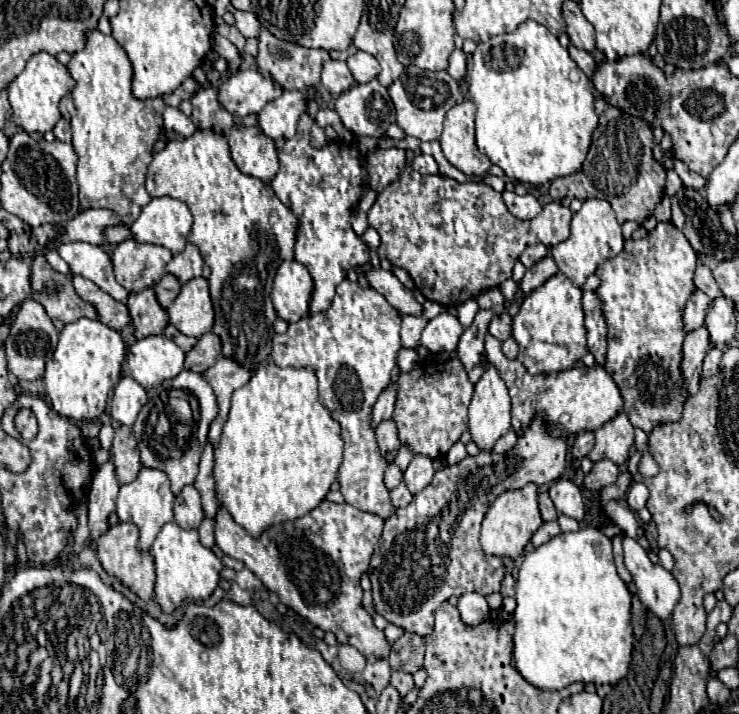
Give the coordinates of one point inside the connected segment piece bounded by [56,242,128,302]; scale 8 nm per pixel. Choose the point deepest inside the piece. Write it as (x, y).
(92, 262)

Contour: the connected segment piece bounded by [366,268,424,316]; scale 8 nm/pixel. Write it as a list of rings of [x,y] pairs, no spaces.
[[[382,268],[378,270],[370,270],[366,274],[370,286],[376,292],[382,292],[382,296],[386,296],[386,300],[400,312],[400,314],[410,314],[410,316],[422,316],[424,308],[422,304],[414,298],[412,290],[408,290],[392,272],[386,272]]]

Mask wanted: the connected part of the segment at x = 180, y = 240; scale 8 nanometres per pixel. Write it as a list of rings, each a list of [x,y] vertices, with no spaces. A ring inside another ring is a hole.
[[[170,196],[152,198],[130,226],[130,234],[138,242],[158,244],[172,254],[182,252],[188,232],[192,228],[192,214],[188,206]]]

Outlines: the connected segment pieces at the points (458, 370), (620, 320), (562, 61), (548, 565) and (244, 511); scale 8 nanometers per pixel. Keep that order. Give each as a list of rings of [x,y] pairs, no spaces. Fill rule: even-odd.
[[[458,358],[448,362],[422,362],[420,366],[416,366],[416,370],[402,374],[398,382],[400,390],[394,408],[394,420],[398,424],[400,442],[410,444],[414,454],[424,454],[432,460],[446,456],[450,446],[460,440],[460,434],[468,430],[468,406],[474,394],[474,384],[468,380],[468,372],[462,368],[462,362]]]
[[[660,222],[642,240],[626,240],[618,256],[604,260],[596,268],[596,276],[600,278],[596,294],[602,300],[602,312],[608,328],[608,352],[604,368],[606,372],[610,372],[612,380],[618,384],[618,390],[622,392],[624,414],[636,428],[642,428],[646,434],[650,434],[652,428],[658,424],[678,422],[682,418],[684,402],[688,400],[688,390],[686,382],[682,380],[680,368],[682,340],[686,338],[686,332],[682,328],[682,308],[696,290],[692,280],[694,268],[696,252],[692,250],[684,234],[670,222]]]
[[[526,20],[510,34],[494,36],[488,42],[478,44],[478,50],[474,52],[472,60],[474,60],[474,64],[472,64],[472,70],[468,74],[470,76],[468,96],[476,104],[476,144],[478,144],[478,150],[482,154],[486,154],[492,160],[492,164],[500,166],[506,172],[508,178],[514,178],[514,180],[524,182],[524,184],[546,184],[546,182],[552,182],[558,176],[570,176],[570,174],[578,172],[578,168],[582,168],[582,162],[588,154],[588,148],[590,148],[590,142],[592,142],[592,132],[598,126],[598,114],[594,110],[594,84],[576,66],[576,62],[570,58],[568,50],[560,46],[558,38],[554,34],[550,34],[548,28],[538,24],[536,20]]]
[[[582,528],[578,532],[558,534],[554,540],[530,550],[524,556],[516,580],[516,632],[512,664],[520,676],[540,690],[562,690],[574,682],[616,684],[628,674],[632,656],[632,624],[630,624],[630,592],[620,580],[610,538],[598,528]]]
[[[268,362],[264,366],[260,366],[252,376],[250,380],[234,390],[232,394],[232,406],[230,406],[230,414],[228,414],[228,420],[224,422],[222,426],[222,436],[220,436],[220,442],[218,442],[218,448],[214,448],[214,490],[216,490],[216,500],[232,514],[232,518],[250,534],[250,536],[260,536],[266,528],[274,526],[274,524],[280,524],[280,522],[292,522],[296,518],[302,518],[306,516],[306,512],[314,510],[328,494],[330,490],[330,484],[336,480],[336,474],[338,474],[338,468],[342,464],[342,450],[344,450],[344,442],[340,438],[340,424],[334,422],[330,418],[330,412],[318,402],[318,380],[314,376],[312,370],[306,370],[306,368],[280,368],[276,366],[274,362]]]

